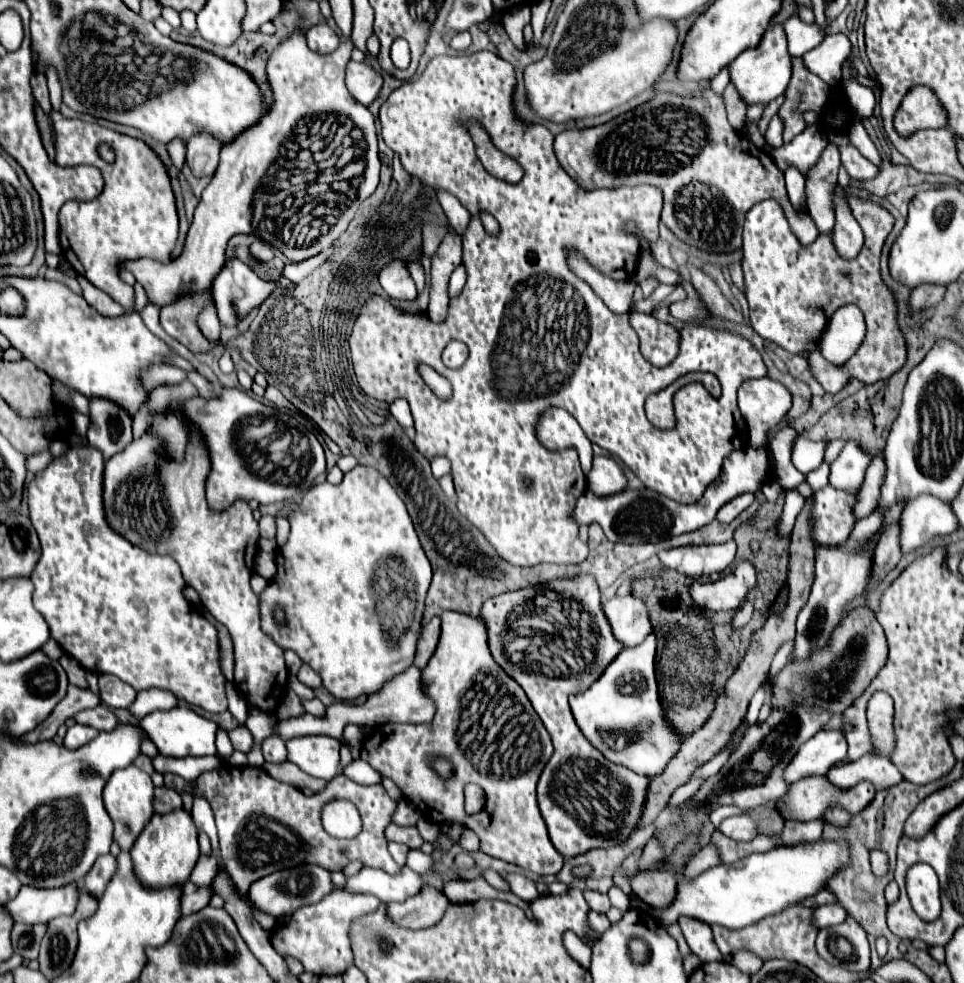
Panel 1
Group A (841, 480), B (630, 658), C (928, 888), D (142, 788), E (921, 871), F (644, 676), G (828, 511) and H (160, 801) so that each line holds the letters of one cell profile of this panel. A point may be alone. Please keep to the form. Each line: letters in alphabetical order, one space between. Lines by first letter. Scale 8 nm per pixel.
A
B F
C E
D
G
H

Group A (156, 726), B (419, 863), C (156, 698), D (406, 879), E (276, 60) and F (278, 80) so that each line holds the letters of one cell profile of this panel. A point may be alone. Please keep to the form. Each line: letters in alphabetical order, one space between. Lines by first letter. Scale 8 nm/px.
A
B
C
D
E F

